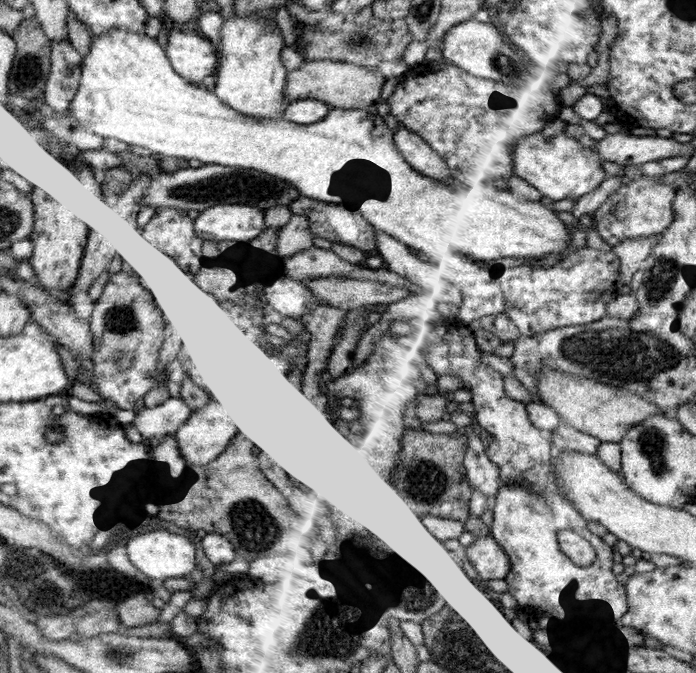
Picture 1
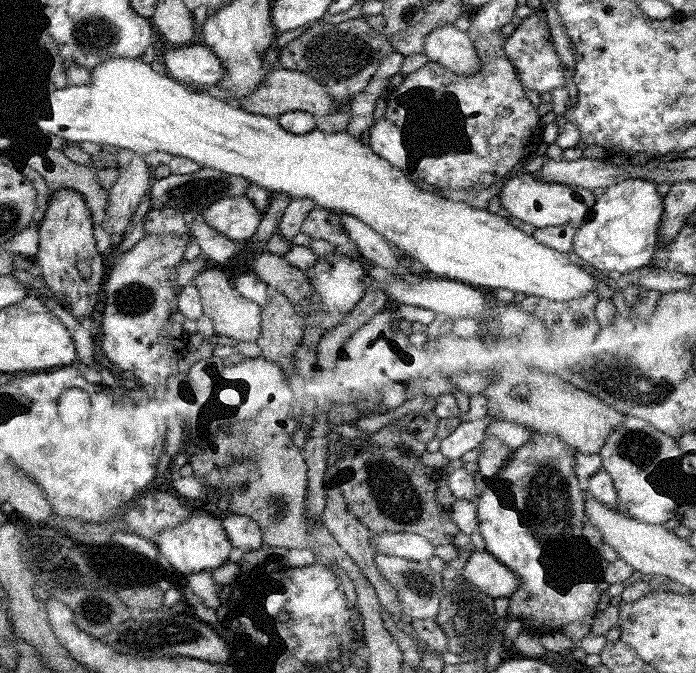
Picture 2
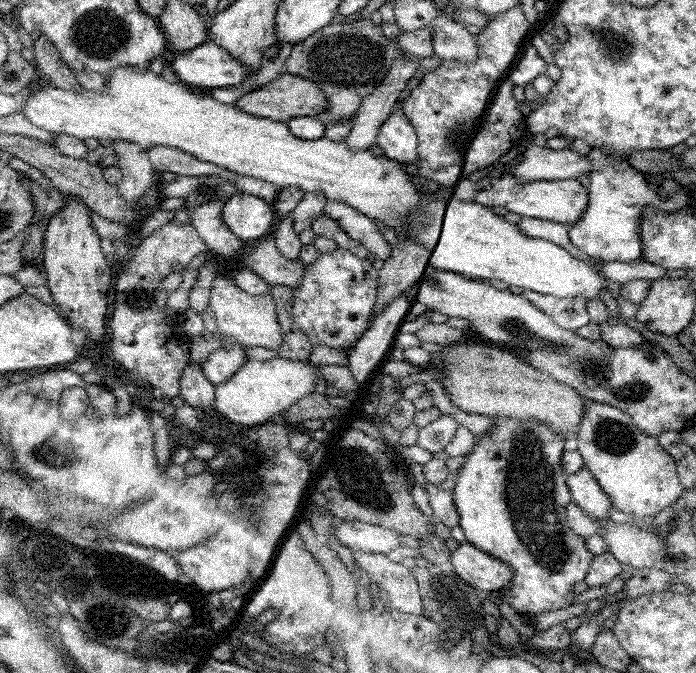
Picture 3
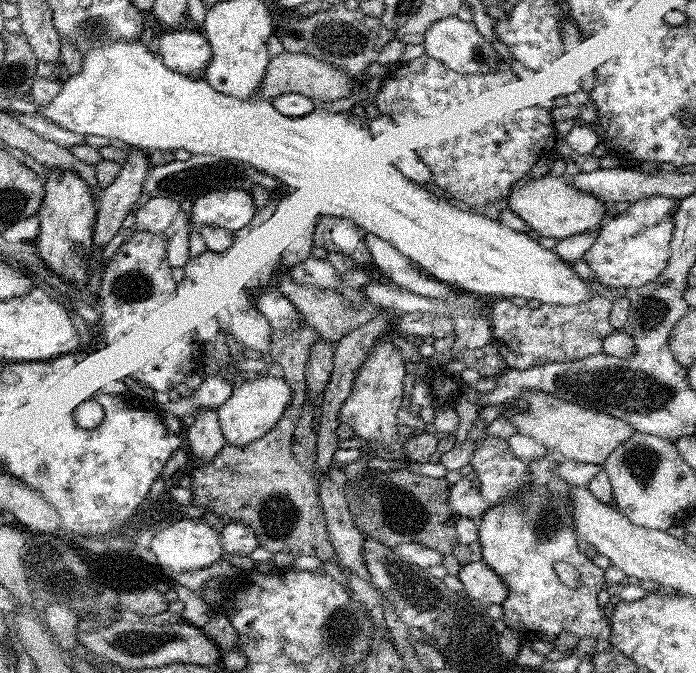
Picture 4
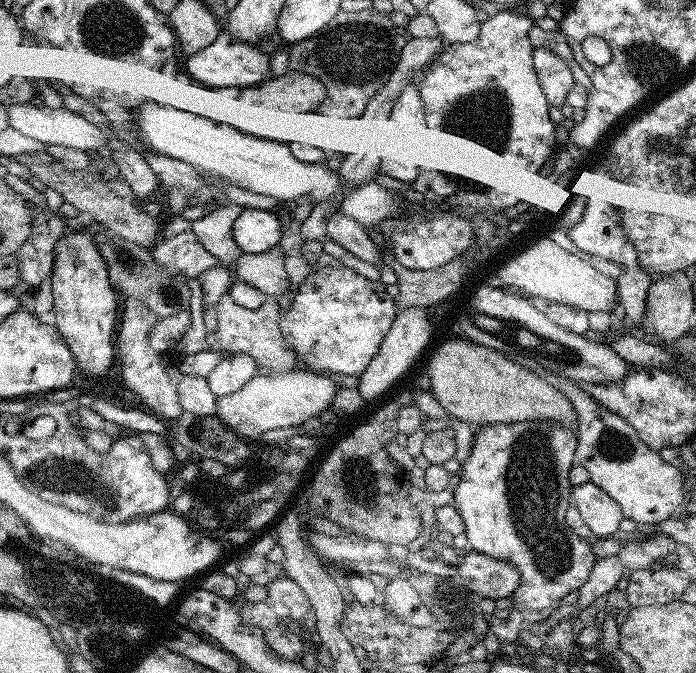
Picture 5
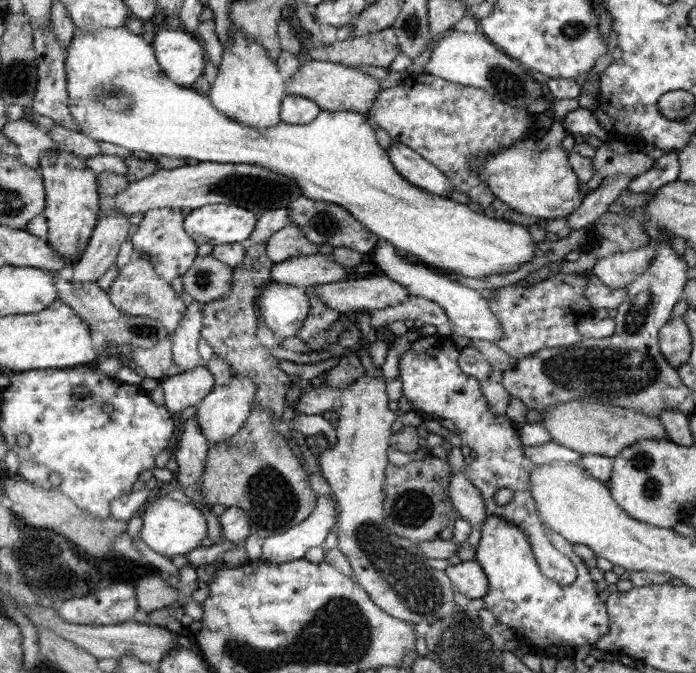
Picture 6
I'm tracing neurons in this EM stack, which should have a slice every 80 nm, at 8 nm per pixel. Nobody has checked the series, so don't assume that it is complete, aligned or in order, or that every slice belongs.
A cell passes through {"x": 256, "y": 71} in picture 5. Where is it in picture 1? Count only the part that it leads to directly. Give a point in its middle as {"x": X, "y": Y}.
{"x": 193, "y": 58}

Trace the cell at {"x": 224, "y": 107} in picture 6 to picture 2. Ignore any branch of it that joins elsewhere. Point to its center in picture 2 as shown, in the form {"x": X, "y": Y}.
{"x": 241, "y": 33}

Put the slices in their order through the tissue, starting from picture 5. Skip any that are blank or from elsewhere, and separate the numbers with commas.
5, 3, 2, 4, 1, 6

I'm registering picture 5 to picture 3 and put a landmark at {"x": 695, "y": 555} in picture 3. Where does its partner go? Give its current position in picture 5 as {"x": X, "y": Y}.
{"x": 695, "y": 562}

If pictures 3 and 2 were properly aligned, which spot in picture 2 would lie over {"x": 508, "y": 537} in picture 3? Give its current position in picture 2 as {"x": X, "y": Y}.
{"x": 526, "y": 542}

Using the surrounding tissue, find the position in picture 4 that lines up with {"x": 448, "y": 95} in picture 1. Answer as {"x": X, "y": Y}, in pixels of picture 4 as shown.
{"x": 428, "y": 94}

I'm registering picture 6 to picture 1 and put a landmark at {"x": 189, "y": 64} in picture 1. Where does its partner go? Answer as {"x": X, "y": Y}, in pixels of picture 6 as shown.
{"x": 183, "y": 66}

